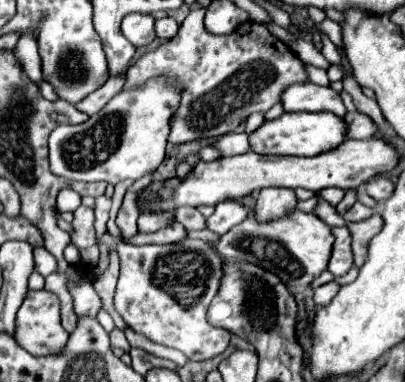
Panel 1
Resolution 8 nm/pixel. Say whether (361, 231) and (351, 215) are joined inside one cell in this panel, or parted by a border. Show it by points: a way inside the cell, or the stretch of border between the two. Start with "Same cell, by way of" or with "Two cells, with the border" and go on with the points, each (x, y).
Two cells, with the border (347, 223), (361, 222), (362, 220), (367, 220), (368, 218), (371, 218), (376, 213), (376, 211)

